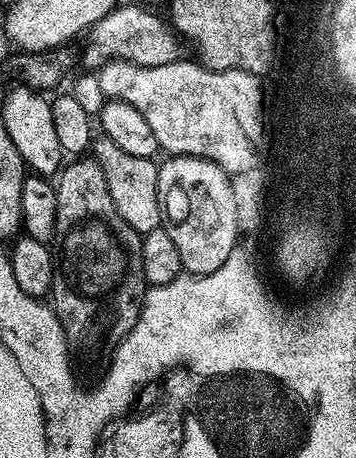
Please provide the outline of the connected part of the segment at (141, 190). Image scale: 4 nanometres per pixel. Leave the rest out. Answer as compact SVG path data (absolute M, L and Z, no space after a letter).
M103 136L97 137L90 147L91 157L102 168L102 176L106 176L106 188L110 188L110 200L114 200L114 208L130 228L140 235L146 235L161 225L161 213L158 198L158 176L160 167L151 158L129 156L122 152L114 140Z

